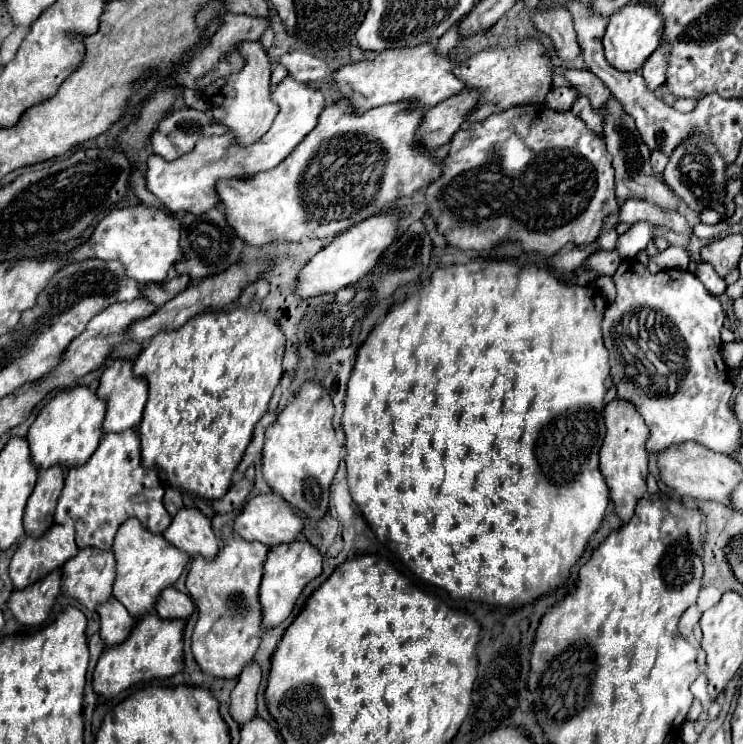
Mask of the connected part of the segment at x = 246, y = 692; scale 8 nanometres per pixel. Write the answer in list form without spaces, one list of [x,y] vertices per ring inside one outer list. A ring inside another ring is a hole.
[[[256,661],[248,663],[248,667],[244,667],[244,671],[240,673],[238,685],[234,687],[230,699],[230,713],[232,717],[242,725],[250,719],[254,719],[256,715],[256,693],[262,681],[262,671],[260,665]]]

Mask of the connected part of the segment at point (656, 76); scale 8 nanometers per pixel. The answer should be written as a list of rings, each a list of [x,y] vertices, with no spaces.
[[[660,43],[660,47],[642,65],[642,77],[646,79],[646,85],[648,85],[650,91],[654,91],[656,87],[660,87],[666,81],[668,51],[672,51],[672,45],[670,43]]]

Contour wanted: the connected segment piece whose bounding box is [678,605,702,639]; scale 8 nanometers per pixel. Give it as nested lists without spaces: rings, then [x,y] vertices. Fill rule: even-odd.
[[[692,605],[692,607],[688,607],[688,609],[684,611],[684,615],[682,615],[680,623],[678,623],[678,629],[680,629],[680,633],[682,633],[686,639],[692,637],[692,631],[694,631],[694,627],[696,627],[696,623],[698,623],[700,617],[702,617],[702,613],[700,613],[700,609],[698,609],[696,605]]]

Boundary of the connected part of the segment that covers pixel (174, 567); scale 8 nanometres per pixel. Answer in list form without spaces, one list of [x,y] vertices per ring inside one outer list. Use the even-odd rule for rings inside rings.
[[[128,519],[120,525],[112,549],[118,563],[112,595],[130,611],[132,617],[142,617],[150,613],[158,595],[166,587],[176,583],[176,579],[182,575],[184,567],[190,561],[188,553],[172,547],[172,543],[164,539],[164,535],[152,535],[152,531],[148,531],[138,519]]]

